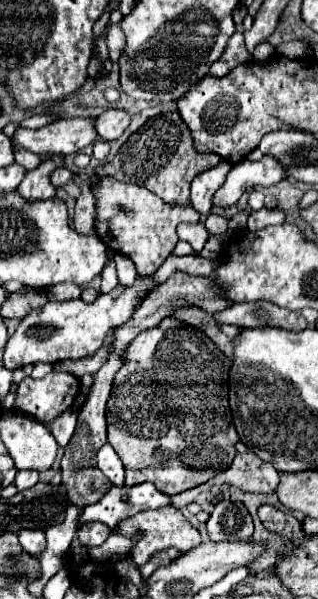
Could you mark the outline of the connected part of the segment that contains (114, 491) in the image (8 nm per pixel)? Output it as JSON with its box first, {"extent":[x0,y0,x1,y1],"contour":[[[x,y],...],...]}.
{"extent":[77,483,169,531],"contour":[[[141,483],[135,487],[111,487],[111,491],[91,507],[85,507],[79,515],[77,529],[91,521],[101,521],[117,531],[123,519],[129,519],[145,509],[159,509],[169,505],[169,497],[155,489],[153,483]]]}

